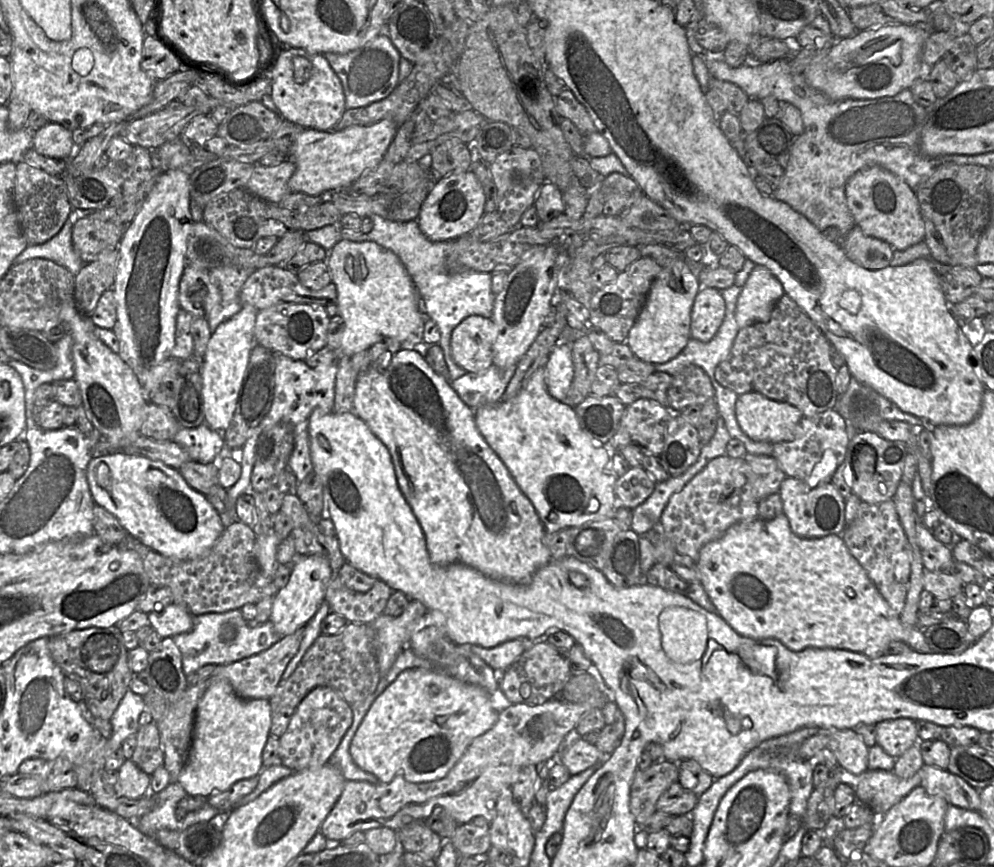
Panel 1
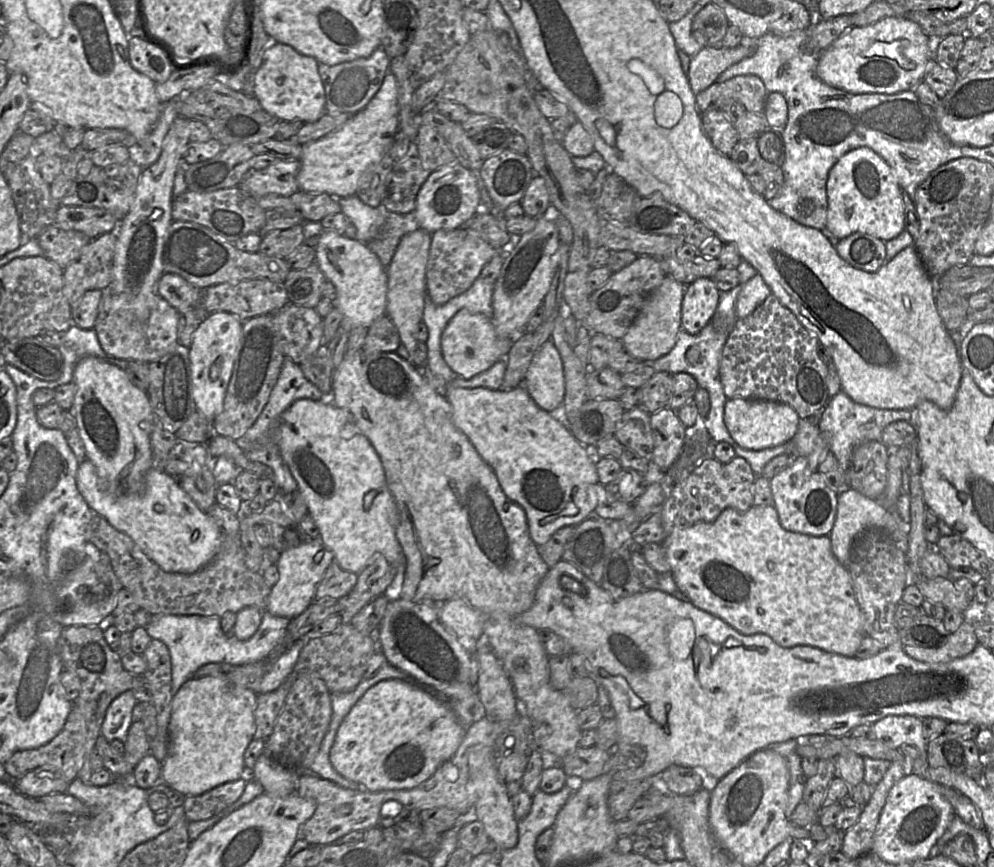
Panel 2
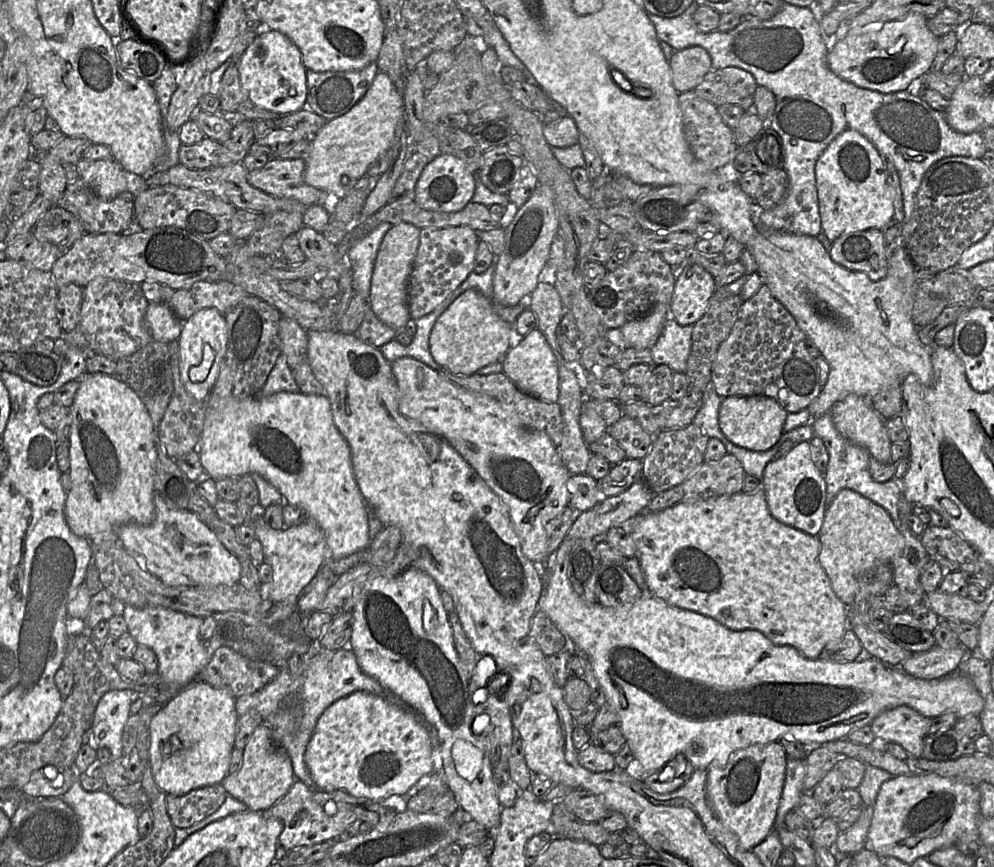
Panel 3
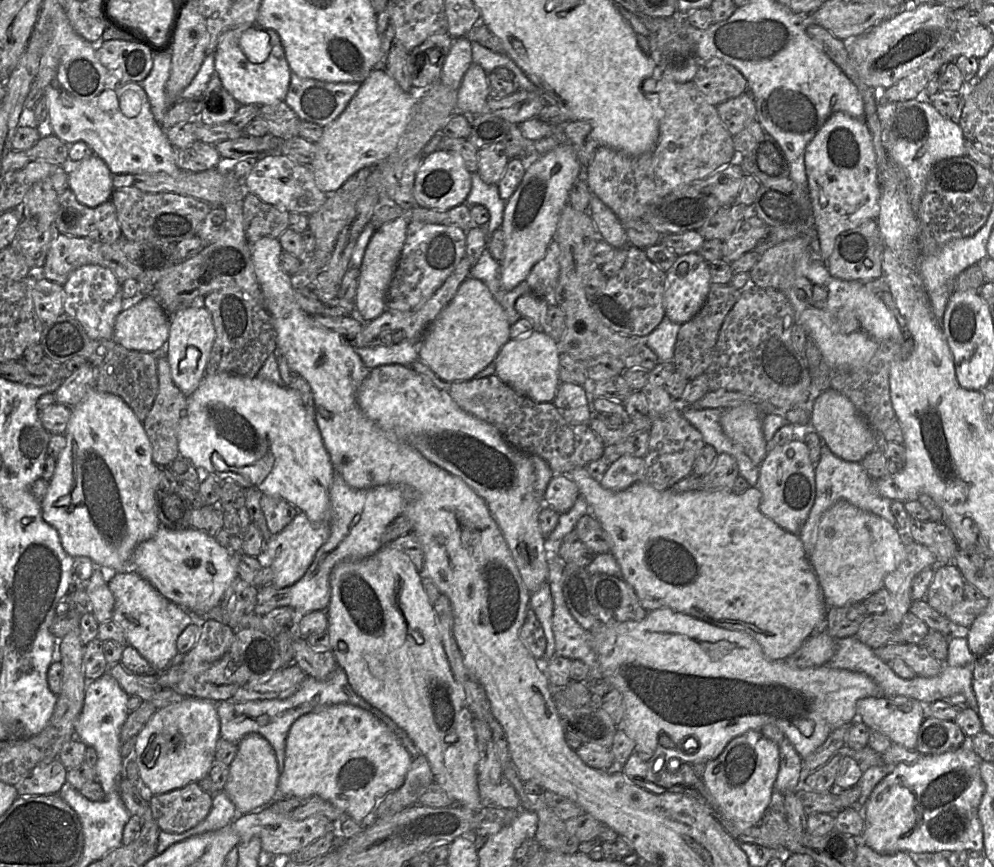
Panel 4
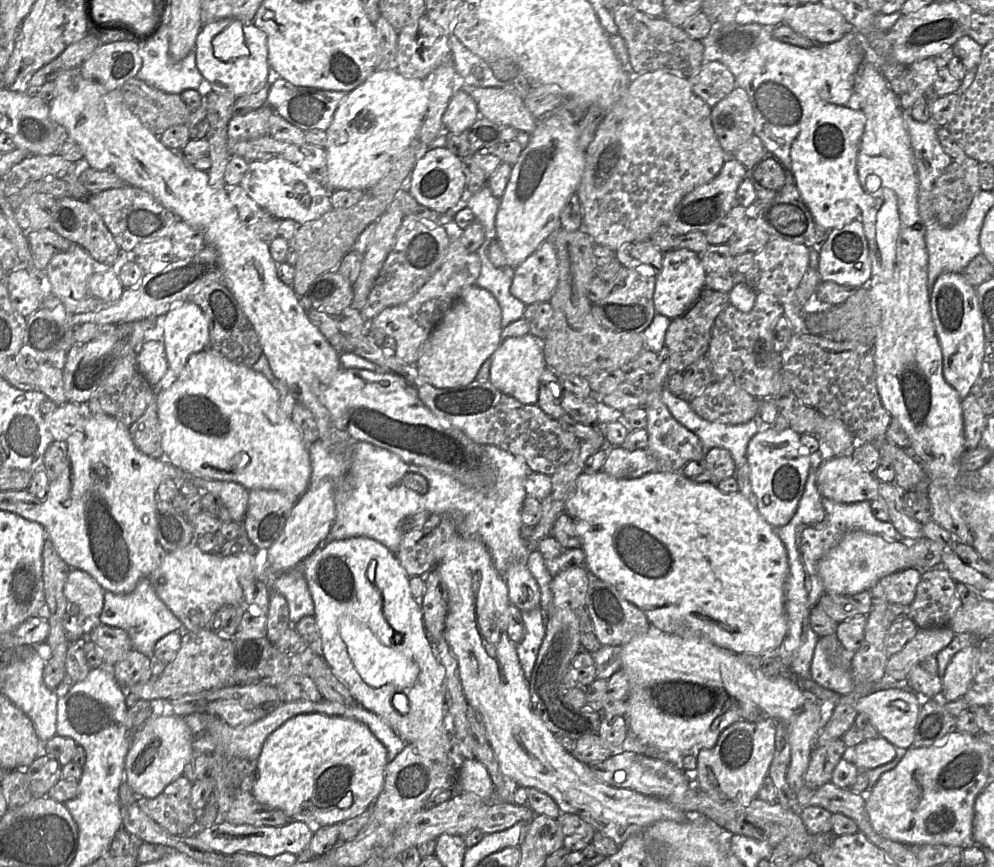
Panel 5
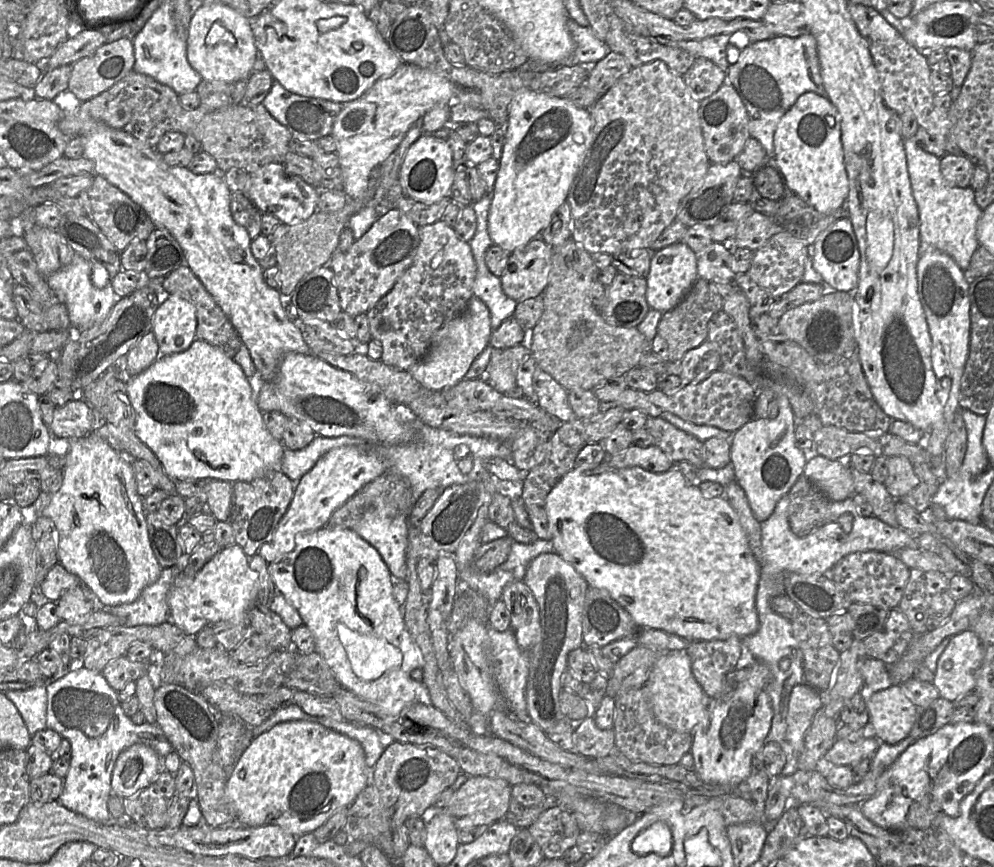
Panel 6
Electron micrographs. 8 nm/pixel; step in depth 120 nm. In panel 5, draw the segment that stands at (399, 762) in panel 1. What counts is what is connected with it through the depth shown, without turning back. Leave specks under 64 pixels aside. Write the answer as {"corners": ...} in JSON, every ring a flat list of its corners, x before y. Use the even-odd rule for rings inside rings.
{"corners":[[319,713,297,715,265,740,255,762,251,794,259,803,283,811,292,821,307,823,315,832,322,826,340,824,370,807,383,789,388,762,386,748,365,724]]}

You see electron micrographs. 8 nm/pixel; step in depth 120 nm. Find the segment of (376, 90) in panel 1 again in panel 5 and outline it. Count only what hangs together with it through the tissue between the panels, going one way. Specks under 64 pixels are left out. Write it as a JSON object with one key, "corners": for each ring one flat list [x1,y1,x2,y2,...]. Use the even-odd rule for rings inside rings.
{"corners":[[273,75,272,78,273,82,270,86,267,104,280,116,304,132,326,131,333,121,335,112,347,96,347,93,342,91,295,86,276,75]]}

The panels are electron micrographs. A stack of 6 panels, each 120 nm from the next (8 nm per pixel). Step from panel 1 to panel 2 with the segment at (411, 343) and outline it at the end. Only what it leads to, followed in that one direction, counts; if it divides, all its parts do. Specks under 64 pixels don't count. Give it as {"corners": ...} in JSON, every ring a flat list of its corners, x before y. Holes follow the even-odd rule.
{"corners":[[327,231,327,237,324,237,324,240,322,240,318,248,315,247,316,250,316,259,315,263,320,267,322,272,324,273,326,279,330,281,335,289,336,289,336,298,333,301,333,305,340,311,342,314,342,321,341,321,341,327,349,333,351,330,353,330,356,327,365,327,368,328,376,319,378,319,381,316,386,315,386,303,387,303,387,271,386,267,382,264,379,257,368,247,368,245,365,242,361,242,359,240,346,237,344,234,340,234,336,231]]}

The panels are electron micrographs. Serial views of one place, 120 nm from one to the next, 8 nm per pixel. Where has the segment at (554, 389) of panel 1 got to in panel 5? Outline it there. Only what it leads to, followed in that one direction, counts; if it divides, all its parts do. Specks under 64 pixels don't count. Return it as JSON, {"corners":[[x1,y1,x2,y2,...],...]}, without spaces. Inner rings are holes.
{"corners":[[528,333,522,337,502,340,491,359,488,380,496,389,524,404,537,404,540,377,547,367,542,339]]}

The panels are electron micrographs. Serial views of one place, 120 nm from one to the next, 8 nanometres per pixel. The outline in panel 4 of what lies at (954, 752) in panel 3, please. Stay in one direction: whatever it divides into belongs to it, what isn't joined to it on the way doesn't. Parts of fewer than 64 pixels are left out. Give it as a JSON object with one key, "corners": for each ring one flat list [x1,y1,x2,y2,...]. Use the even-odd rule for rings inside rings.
{"corners":[[927,717,923,720,916,751,922,755,939,755,968,743,966,735,954,721]]}

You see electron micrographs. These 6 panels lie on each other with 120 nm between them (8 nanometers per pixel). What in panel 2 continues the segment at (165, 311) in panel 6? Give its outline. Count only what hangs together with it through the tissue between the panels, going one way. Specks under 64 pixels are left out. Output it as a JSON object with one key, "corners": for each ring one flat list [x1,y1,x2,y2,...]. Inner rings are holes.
{"corners":[[212,312,193,334,189,347,191,392,198,411,211,423,223,410,224,399,233,373,242,337,242,320,226,312]]}

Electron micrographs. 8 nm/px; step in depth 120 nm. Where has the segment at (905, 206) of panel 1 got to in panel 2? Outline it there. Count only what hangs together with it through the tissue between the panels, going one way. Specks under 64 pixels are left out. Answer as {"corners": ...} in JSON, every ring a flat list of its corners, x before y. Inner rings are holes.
{"corners":[[868,147,851,150,835,163,828,174,826,192,828,201,826,229,839,240,853,233,864,233,886,242,905,230,902,189,890,166]]}

